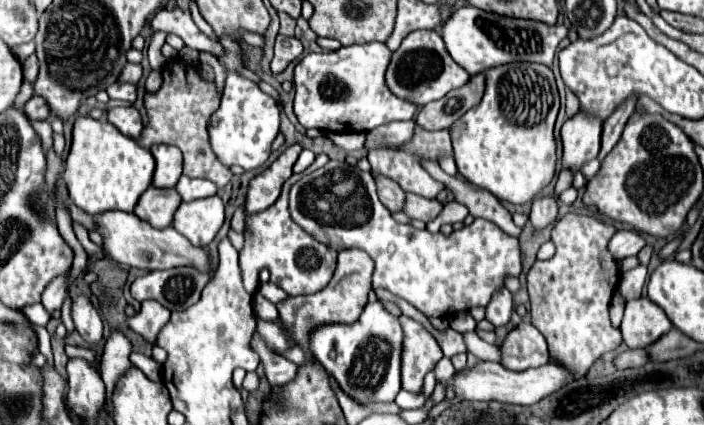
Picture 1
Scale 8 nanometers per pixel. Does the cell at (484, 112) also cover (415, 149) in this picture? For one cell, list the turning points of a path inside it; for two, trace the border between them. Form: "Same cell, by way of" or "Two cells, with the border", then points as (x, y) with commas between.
Two cells, with the border (449, 129), (450, 136), (452, 138), (452, 146), (454, 149), (453, 156)

